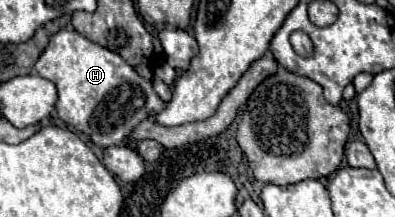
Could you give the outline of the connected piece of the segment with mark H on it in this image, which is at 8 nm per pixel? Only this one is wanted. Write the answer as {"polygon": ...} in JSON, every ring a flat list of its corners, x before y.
{"polygon":[[62,29,50,37,48,47,36,61,36,73,56,85,58,117,76,133,84,133,96,147,126,145,148,163,162,159,166,149,160,143,152,139,130,143,130,131,134,131,142,119,158,115,158,111,166,107,166,101,156,95,152,81,140,77,118,53,88,41,74,29]]}

